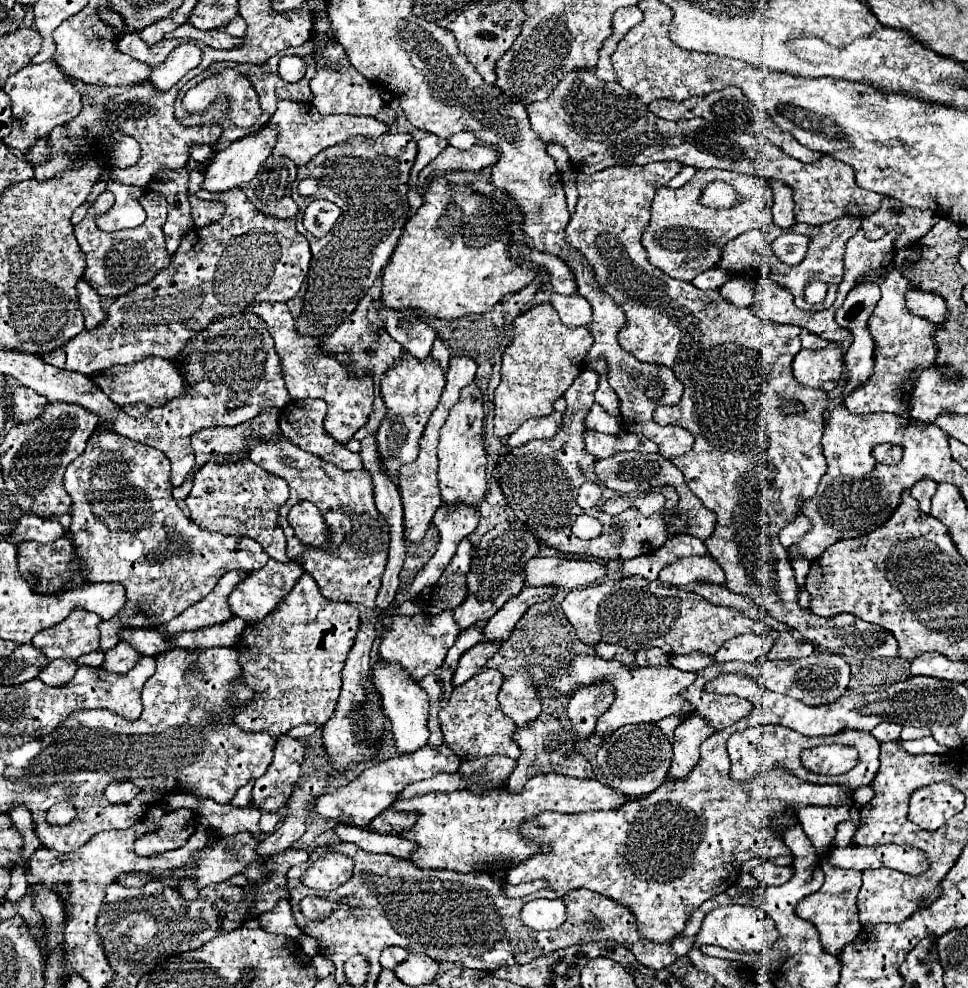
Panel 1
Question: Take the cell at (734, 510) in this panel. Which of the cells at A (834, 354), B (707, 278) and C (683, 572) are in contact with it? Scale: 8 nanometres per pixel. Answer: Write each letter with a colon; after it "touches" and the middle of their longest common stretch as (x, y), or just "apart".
A: touches (798, 381)
B: touches (704, 289)
C: touches (719, 567)

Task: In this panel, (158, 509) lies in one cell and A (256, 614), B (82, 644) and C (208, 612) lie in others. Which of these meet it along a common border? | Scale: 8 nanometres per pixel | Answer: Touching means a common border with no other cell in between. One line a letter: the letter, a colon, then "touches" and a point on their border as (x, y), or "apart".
A: touches (260, 567)
B: touches (100, 635)
C: touches (204, 595)

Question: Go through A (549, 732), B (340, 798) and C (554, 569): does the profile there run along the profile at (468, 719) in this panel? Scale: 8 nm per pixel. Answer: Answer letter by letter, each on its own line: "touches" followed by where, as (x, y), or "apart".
A: touches (515, 742)
B: touches (453, 751)
C: apart

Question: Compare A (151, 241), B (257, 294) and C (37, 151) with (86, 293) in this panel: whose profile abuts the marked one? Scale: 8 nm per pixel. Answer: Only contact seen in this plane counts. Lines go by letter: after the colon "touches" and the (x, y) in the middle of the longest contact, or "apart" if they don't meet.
A: touches (92, 286)
B: touches (97, 326)
C: apart

